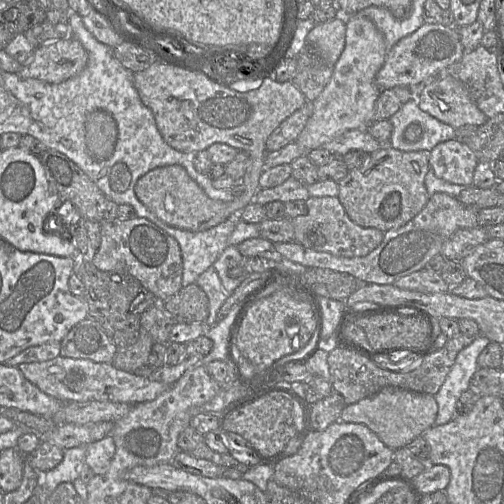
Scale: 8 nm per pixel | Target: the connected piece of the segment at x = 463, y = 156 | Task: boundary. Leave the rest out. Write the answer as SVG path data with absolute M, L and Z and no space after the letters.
M455 139L437 144L429 153L429 165L438 178L465 187L473 185L478 162L468 145Z

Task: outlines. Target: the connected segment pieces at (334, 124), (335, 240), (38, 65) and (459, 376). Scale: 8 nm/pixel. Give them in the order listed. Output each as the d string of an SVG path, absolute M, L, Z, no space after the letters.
M346 17L345 47L336 62L332 76L320 95L312 102L313 113L295 142L305 151L321 148L343 133L368 127L381 90L375 77L383 66L388 50L383 34L367 17Z
M310 196L305 202L307 212L291 219L296 243L315 251L351 258L366 256L383 241L383 231L376 228L362 227L354 223L338 197Z
M68 35L37 46L18 74L23 78L57 84L78 75L87 61L88 53L81 42Z
M480 335L458 353L444 383L434 395L438 404L435 425L446 424L456 416L456 402L469 389L470 380L479 368L478 356L489 343L488 338Z

